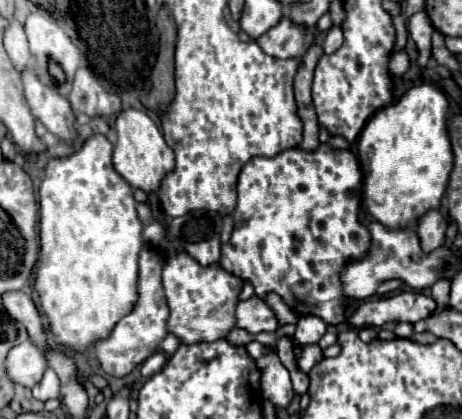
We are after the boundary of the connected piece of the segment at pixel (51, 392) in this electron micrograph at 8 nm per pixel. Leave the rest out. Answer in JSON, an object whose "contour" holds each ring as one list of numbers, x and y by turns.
{"contour":[[46,369,42,381,32,389,34,397,40,399,40,401,48,401,48,399,58,399,60,397,60,381,58,381,58,375,56,371,52,369]]}

